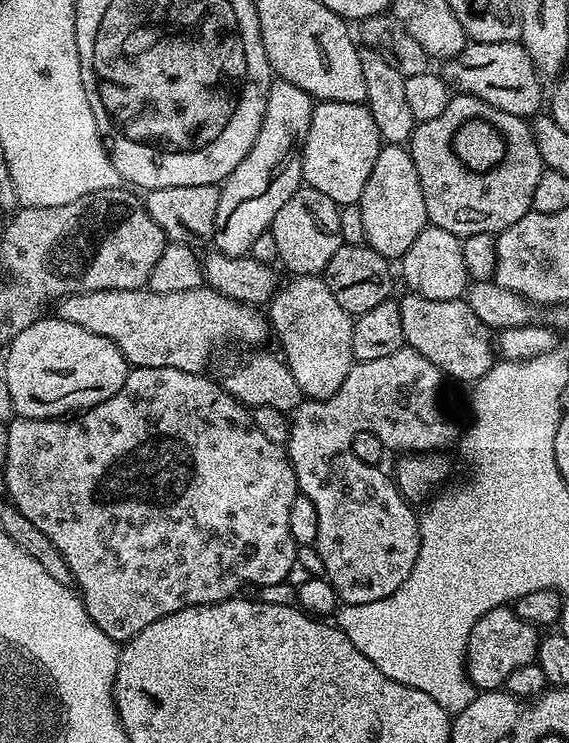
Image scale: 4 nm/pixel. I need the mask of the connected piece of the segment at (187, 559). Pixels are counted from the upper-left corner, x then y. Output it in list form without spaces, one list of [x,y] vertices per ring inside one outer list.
[[[132,368],[122,390],[106,402],[96,404],[71,418],[54,420],[25,420],[16,418],[8,424],[10,443],[6,446],[6,462],[2,465],[4,484],[8,487],[7,499],[50,542],[54,544],[70,566],[75,591],[84,602],[86,614],[102,630],[102,634],[117,642],[133,640],[150,622],[158,622],[166,614],[174,614],[190,606],[217,604],[231,600],[239,588],[247,584],[280,584],[292,572],[298,546],[290,534],[290,502],[298,494],[296,475],[285,445],[270,442],[262,430],[254,426],[251,411],[239,404],[219,383],[207,380],[207,375],[173,368]]]

